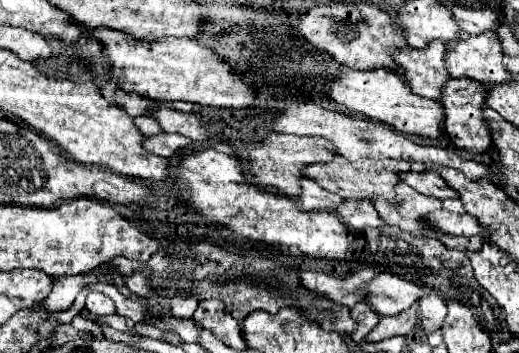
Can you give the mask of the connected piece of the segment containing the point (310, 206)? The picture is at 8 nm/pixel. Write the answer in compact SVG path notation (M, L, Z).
M300 180L302 186L302 194L298 198L298 204L302 210L336 210L338 204L342 204L340 196L334 196L332 192L326 192L324 188L320 188L314 180Z

